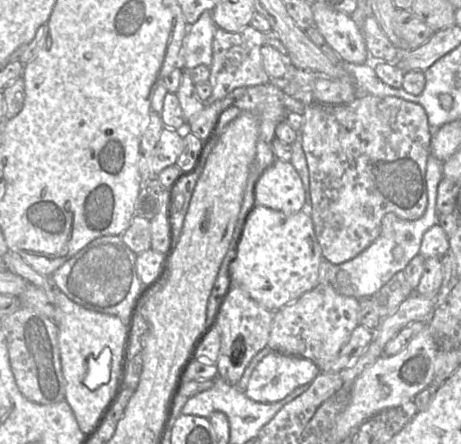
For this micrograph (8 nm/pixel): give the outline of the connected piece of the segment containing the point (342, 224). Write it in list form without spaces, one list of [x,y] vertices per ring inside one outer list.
[[[360,94],[352,102],[340,105],[322,104],[315,99],[307,100],[303,112],[304,125],[301,140],[309,172],[308,204],[305,209],[311,214],[316,237],[322,249],[323,259],[333,264],[349,261],[367,249],[381,234],[382,219],[386,214],[393,213],[401,219],[416,220],[423,216],[428,205],[426,168],[431,155],[430,146],[434,129],[429,125],[425,109],[417,103],[401,98],[368,95]]]

